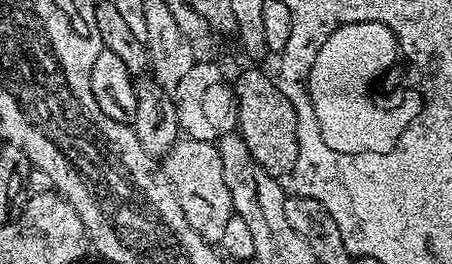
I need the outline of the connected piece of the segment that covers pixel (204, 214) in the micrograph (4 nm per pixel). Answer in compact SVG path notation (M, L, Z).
M181 138L163 157L162 167L176 192L186 222L190 222L192 229L204 240L218 242L222 238L222 230L226 230L226 222L230 222L234 213L217 145L210 140Z

